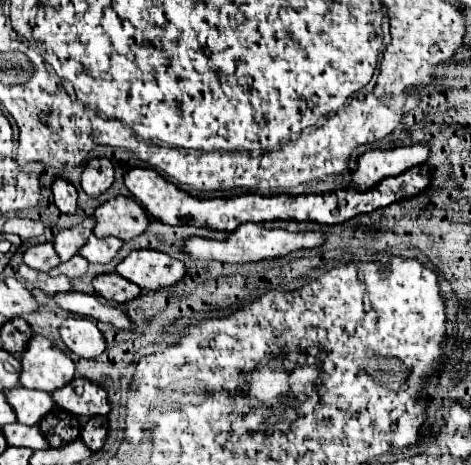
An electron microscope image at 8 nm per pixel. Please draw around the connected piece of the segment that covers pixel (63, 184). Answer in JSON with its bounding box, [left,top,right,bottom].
[53,178,77,214]

